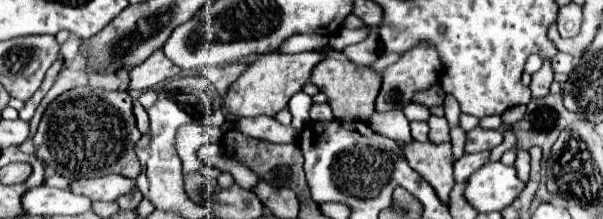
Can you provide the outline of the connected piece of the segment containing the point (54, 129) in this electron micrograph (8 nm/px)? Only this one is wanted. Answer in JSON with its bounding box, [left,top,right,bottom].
[33,87,141,179]

